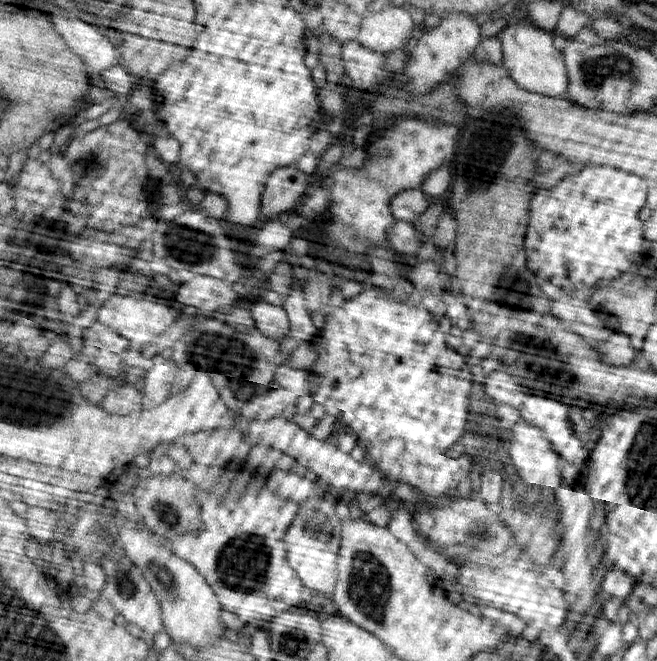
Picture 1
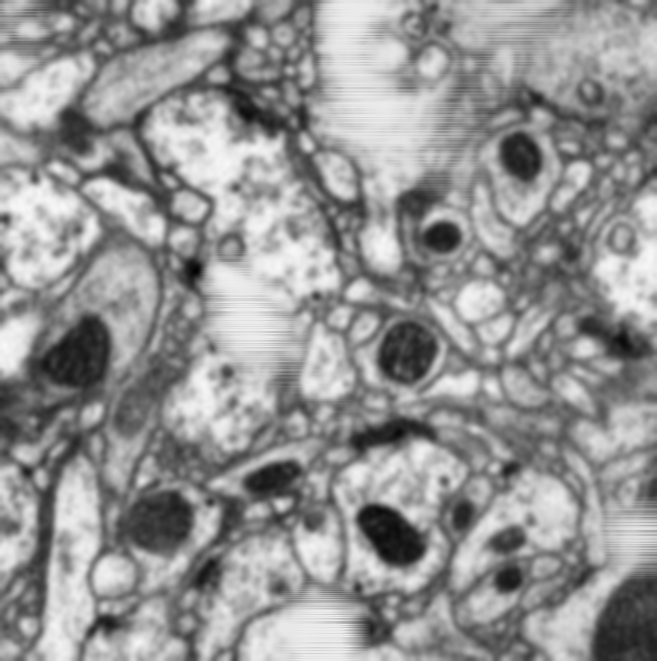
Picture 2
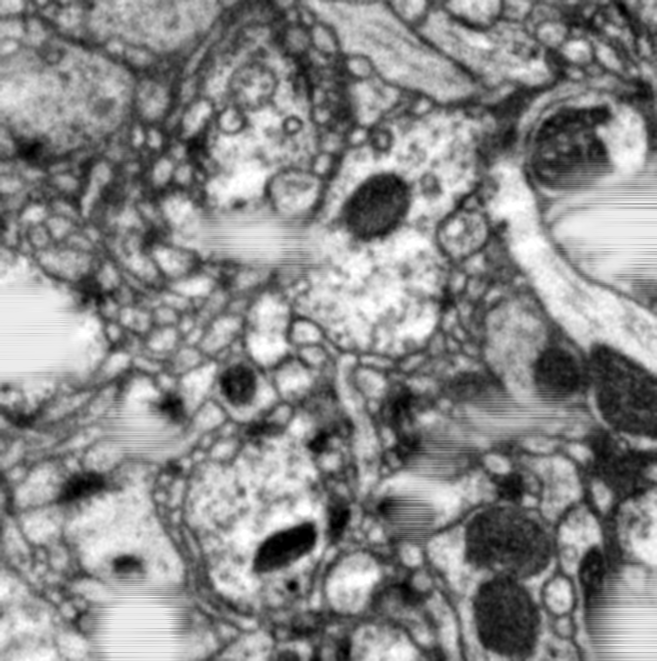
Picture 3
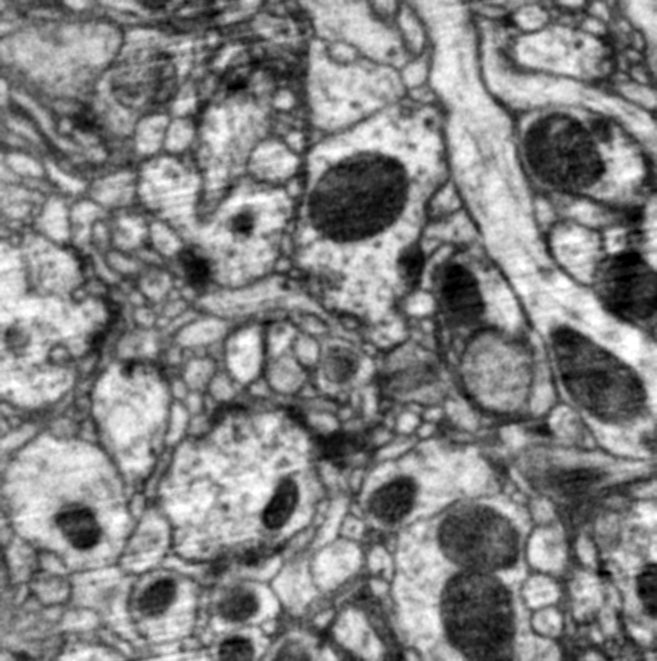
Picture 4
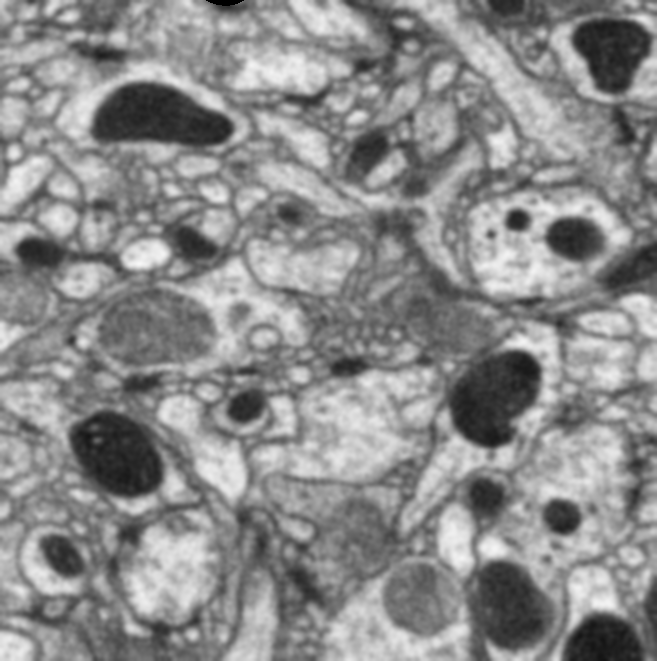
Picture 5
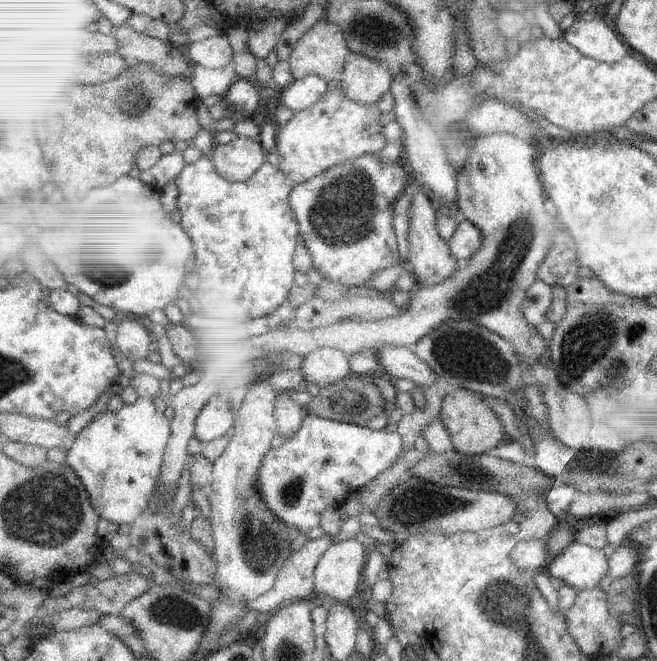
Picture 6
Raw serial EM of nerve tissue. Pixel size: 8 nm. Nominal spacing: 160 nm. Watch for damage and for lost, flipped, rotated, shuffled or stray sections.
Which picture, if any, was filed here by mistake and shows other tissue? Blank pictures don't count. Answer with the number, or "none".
5

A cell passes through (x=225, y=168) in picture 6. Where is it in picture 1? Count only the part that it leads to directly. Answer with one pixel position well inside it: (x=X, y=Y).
(x=285, y=189)

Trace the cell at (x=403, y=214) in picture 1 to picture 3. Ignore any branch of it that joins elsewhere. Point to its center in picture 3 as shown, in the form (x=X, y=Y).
(x=479, y=232)

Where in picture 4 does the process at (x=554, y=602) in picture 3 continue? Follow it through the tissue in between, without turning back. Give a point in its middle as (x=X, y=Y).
(x=542, y=590)

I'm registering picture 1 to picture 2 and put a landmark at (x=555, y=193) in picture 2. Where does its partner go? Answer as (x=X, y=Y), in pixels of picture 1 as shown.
(x=56, y=201)

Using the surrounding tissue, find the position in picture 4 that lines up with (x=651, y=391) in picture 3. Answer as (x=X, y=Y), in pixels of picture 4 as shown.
(x=628, y=389)

